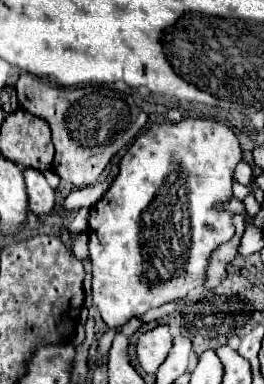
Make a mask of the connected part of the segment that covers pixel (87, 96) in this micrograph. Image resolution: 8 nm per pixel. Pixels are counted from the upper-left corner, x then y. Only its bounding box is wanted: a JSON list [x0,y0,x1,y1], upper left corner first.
[17,74,147,186]

